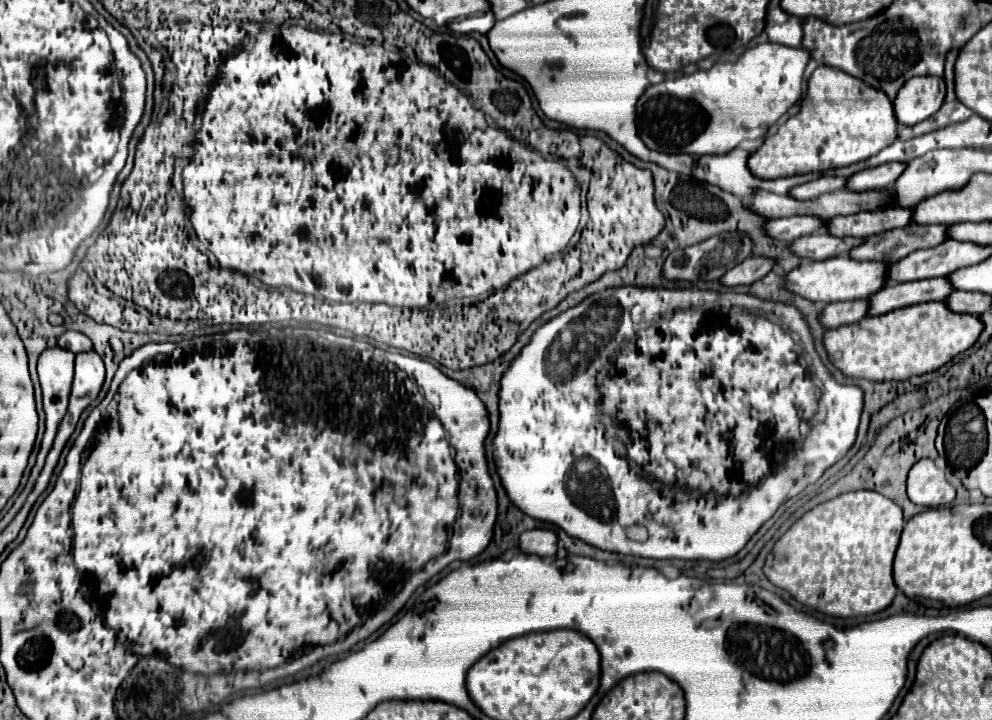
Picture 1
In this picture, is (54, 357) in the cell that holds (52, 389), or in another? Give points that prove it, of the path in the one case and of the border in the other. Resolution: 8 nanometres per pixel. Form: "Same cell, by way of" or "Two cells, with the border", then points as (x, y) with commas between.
Same cell, by way of (48, 388)

